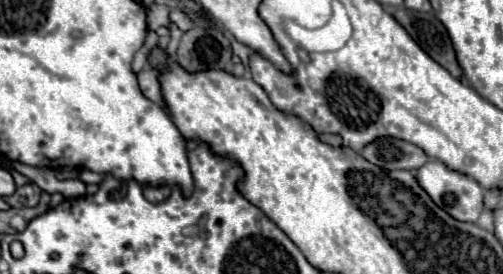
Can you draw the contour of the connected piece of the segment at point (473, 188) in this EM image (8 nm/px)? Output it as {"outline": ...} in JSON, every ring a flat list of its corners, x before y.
{"outline":[[428,161,418,169,418,183,432,201,458,221,478,221,484,211,484,191,472,177,448,169,442,161]]}

